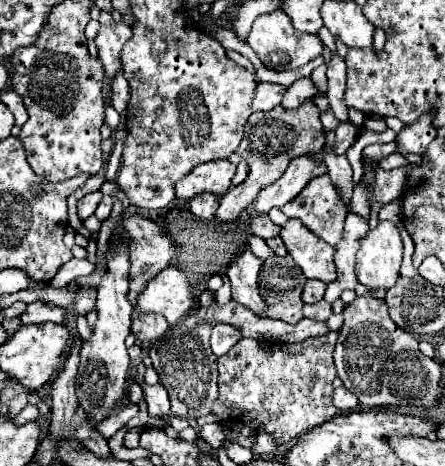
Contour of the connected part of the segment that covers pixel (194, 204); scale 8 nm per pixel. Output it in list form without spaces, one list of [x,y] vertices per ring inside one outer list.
[[[201,193],[199,197],[195,197],[191,201],[191,211],[195,217],[199,219],[213,219],[215,217],[215,209],[219,205],[219,195],[213,195],[213,193]]]

